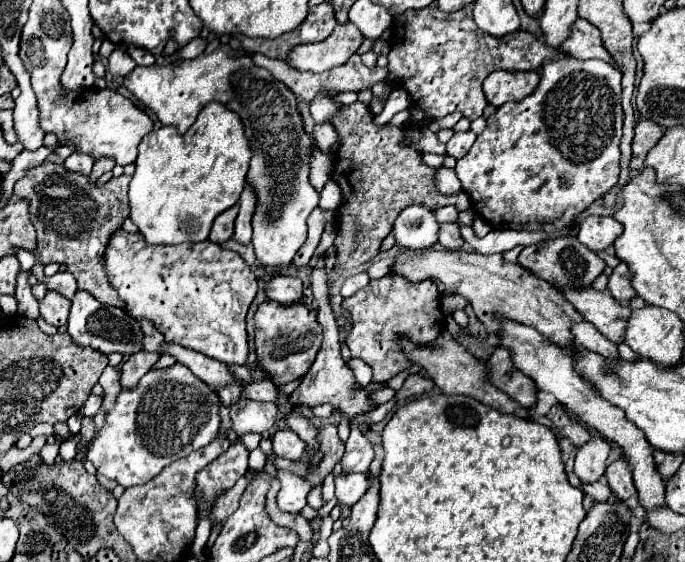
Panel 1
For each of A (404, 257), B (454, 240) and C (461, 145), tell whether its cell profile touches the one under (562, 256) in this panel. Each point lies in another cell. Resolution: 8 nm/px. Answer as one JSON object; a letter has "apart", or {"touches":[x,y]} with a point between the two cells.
{"A":{"touches":[538,276]},"B":"apart","C":"apart"}

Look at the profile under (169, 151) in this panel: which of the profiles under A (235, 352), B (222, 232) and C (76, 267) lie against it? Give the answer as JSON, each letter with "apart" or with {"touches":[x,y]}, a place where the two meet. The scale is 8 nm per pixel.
{"A":{"touches":[168,244]},"B":{"touches":[217,216]},"C":{"touches":[129,210]}}

